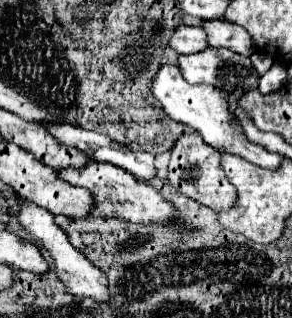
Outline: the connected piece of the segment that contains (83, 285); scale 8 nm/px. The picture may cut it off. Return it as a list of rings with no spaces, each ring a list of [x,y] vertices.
[[[20,199],[20,213],[18,213],[18,223],[36,239],[40,241],[50,257],[54,259],[54,265],[56,265],[56,273],[58,273],[58,279],[64,283],[66,287],[66,293],[72,293],[72,295],[80,295],[80,297],[94,297],[96,301],[106,301],[108,299],[108,281],[104,277],[104,273],[94,267],[86,255],[76,249],[70,241],[68,241],[68,235],[52,221],[54,215],[50,215],[46,209],[30,203],[28,199]]]

